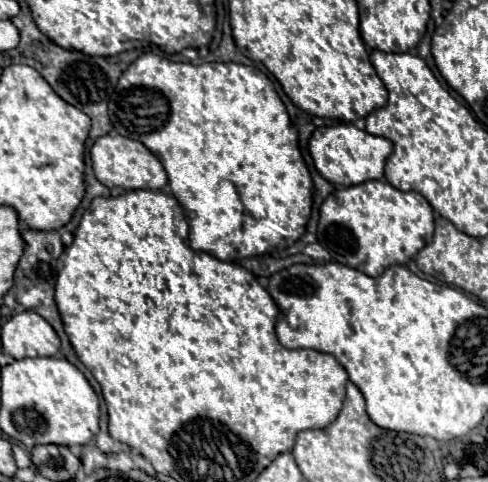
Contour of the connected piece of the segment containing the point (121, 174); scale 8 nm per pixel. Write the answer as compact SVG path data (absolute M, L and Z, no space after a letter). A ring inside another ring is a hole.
M109 134L101 136L91 148L91 158L97 180L107 188L121 186L125 190L137 190L137 188L161 190L167 184L167 172L163 164L137 140L125 136L109 136Z

